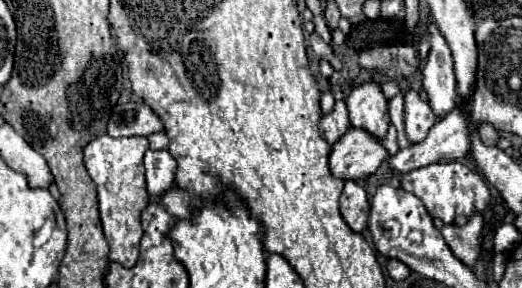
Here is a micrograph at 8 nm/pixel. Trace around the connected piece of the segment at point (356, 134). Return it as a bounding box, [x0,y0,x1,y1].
[329,128,387,180]

